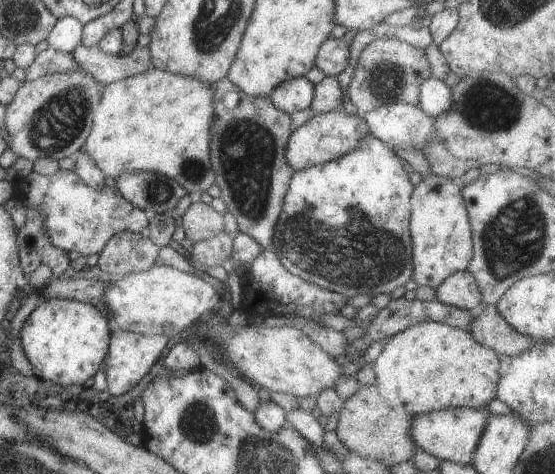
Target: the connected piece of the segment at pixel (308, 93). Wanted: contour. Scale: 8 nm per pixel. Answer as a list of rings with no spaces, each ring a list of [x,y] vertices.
[[[305,76],[293,77],[277,85],[269,97],[277,109],[290,115],[311,106],[314,85]]]

